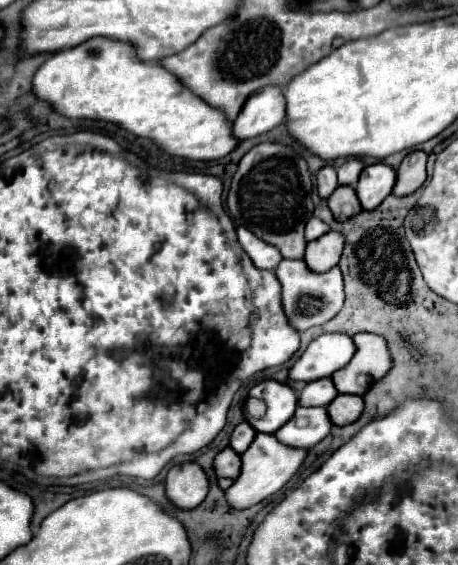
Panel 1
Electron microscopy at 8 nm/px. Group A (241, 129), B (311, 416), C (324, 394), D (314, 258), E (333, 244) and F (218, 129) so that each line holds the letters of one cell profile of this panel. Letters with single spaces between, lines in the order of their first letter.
A
B
C
D E
F

